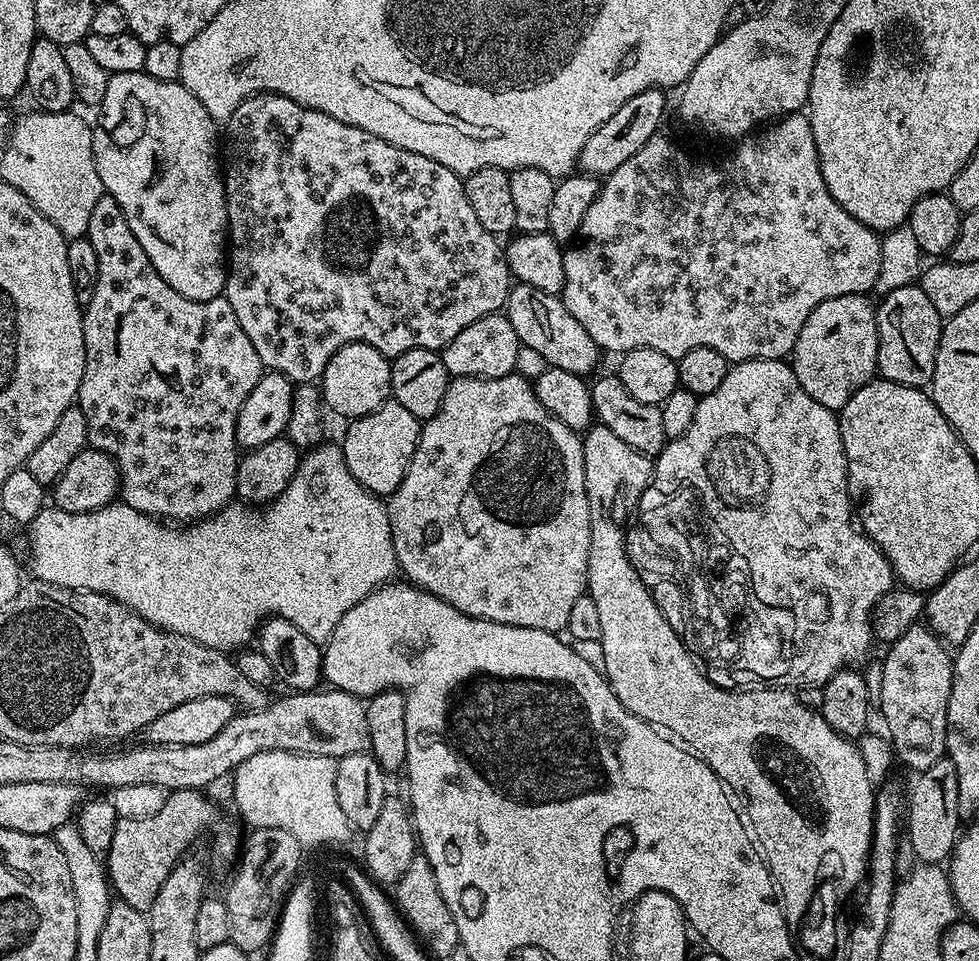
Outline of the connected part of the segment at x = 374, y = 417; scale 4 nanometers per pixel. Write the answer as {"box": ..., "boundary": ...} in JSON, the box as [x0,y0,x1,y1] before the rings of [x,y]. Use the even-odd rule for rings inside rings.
{"box":[342,398,421,498],"boundary":[[[389,398],[382,406],[378,406],[378,410],[358,417],[347,426],[349,428],[344,432],[342,447],[350,474],[358,478],[366,491],[381,498],[391,497],[392,492],[398,490],[410,466],[410,458],[414,458],[421,421],[417,420],[414,414],[410,414],[410,410],[402,406],[402,402]]]}

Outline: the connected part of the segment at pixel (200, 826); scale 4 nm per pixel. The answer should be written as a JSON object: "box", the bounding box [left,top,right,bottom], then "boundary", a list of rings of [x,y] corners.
{"box":[106,788,216,913],"boundary":[[[178,788],[167,793],[164,805],[149,816],[137,820],[120,818],[106,859],[106,876],[110,888],[123,903],[147,913],[170,870],[192,844],[216,820],[216,808],[195,788]]]}

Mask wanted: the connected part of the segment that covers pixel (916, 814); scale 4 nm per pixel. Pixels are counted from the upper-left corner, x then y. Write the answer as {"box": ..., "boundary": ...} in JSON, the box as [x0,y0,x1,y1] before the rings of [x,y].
{"box":[906,755,962,865],"boundary":[[[948,755],[938,758],[934,766],[915,773],[916,781],[906,792],[906,844],[912,847],[921,864],[943,865],[952,855],[952,849],[962,831],[958,814],[958,770]]]}

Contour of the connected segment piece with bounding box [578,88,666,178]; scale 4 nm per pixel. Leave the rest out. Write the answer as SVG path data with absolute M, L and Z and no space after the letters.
M647 88L642 90L642 94L634 94L634 98L622 105L618 114L614 114L614 118L606 118L606 122L602 122L602 126L598 126L598 130L586 138L586 146L582 146L580 151L579 171L597 178L606 178L618 170L622 162L628 161L633 154L638 154L638 150L642 150L642 146L646 146L646 142L650 142L650 138L661 131L664 96L666 92L663 88Z

